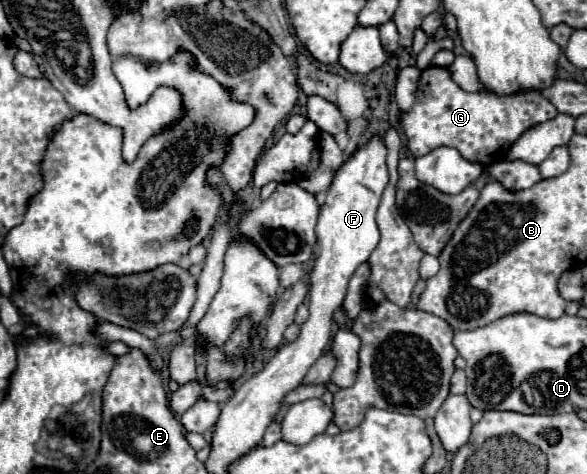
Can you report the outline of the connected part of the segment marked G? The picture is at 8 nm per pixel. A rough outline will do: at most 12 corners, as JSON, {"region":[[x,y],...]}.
{"region":[[422,71],[400,113],[414,157],[444,145],[488,167],[554,119],[538,91],[468,93]]}

